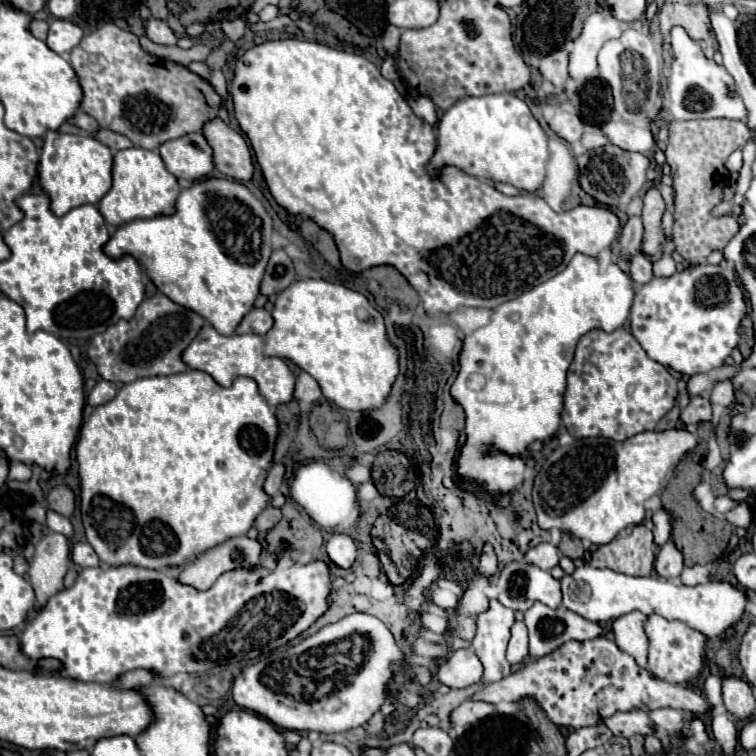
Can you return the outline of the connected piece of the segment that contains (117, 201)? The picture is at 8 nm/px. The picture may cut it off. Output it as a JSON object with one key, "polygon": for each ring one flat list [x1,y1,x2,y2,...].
{"polygon":[[125,148,113,156,113,186,99,200,97,208,107,224,121,226,135,218,151,218,157,214,173,212,173,202,179,194,179,184,173,174,165,170,165,164,155,150]]}

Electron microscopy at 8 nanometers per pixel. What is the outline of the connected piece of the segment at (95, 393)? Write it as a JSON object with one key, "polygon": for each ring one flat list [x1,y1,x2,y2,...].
{"polygon":[[99,380,99,382,95,384,95,388,89,392,89,396,87,396,87,404,91,404,93,408,95,408,95,406,101,406,101,404,109,402,115,394,117,394,117,386,115,386,113,382]]}

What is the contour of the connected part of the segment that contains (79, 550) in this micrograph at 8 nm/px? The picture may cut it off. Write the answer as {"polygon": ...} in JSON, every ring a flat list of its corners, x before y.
{"polygon":[[77,542,73,548,71,548,71,560,81,566,81,568,87,568,87,566,99,566,99,558,95,554,95,550,87,544,87,542]]}

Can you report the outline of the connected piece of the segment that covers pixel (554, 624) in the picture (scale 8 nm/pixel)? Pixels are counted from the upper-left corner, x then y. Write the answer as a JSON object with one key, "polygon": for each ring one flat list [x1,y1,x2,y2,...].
{"polygon":[[535,602,525,612,525,624,529,628,529,656,535,660,551,654,569,640,583,642,601,634,597,622,589,622,563,606,551,610,541,602]]}

